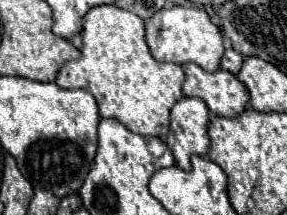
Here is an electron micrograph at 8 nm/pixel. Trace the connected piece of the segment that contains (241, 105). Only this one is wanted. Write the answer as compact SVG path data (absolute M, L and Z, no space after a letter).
M187 63L183 69L183 93L187 97L203 99L211 113L221 117L237 117L245 111L249 91L233 73L227 73L225 69L209 73L195 63Z

